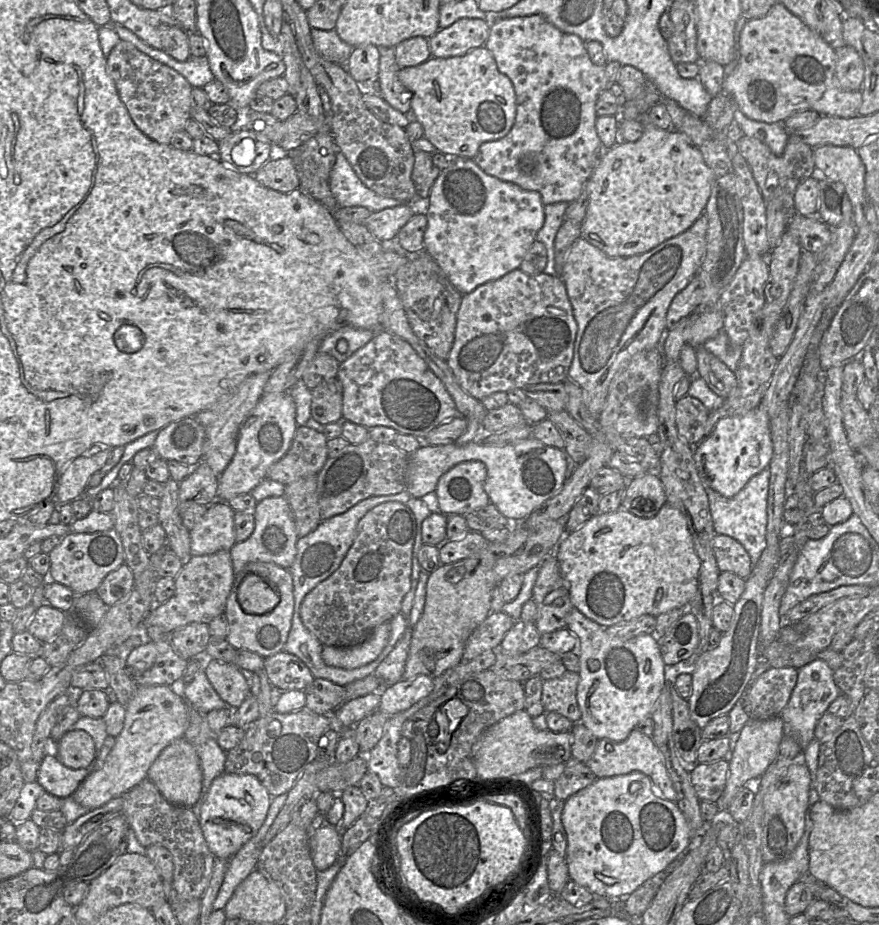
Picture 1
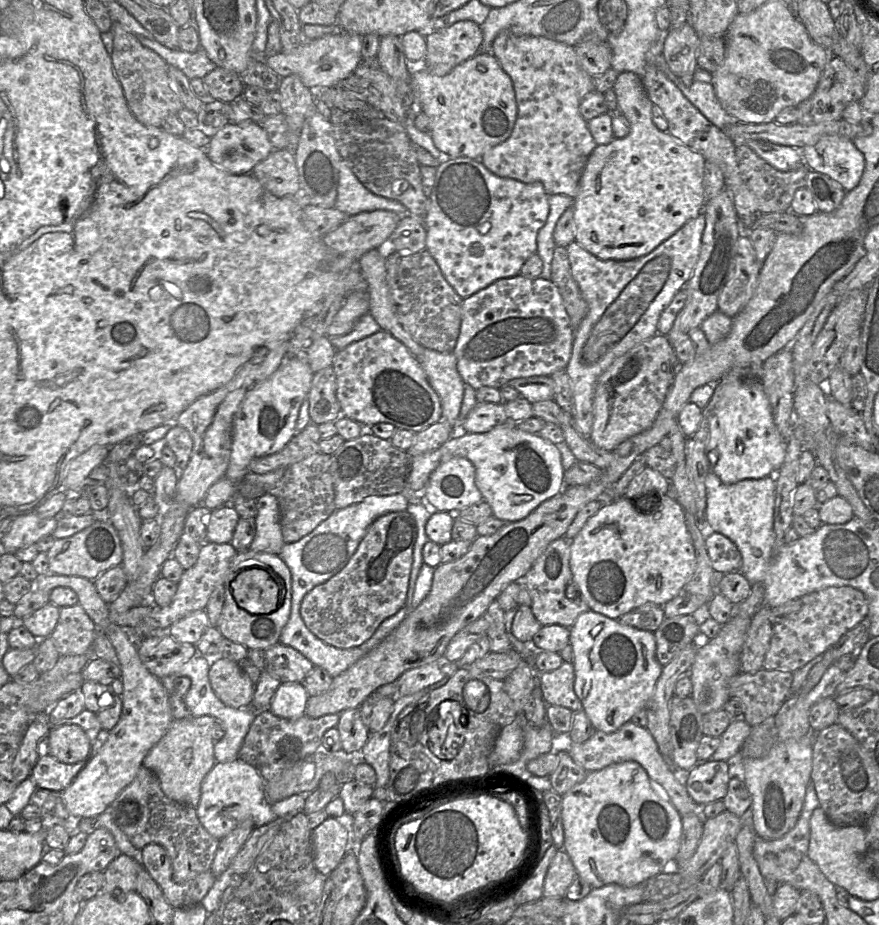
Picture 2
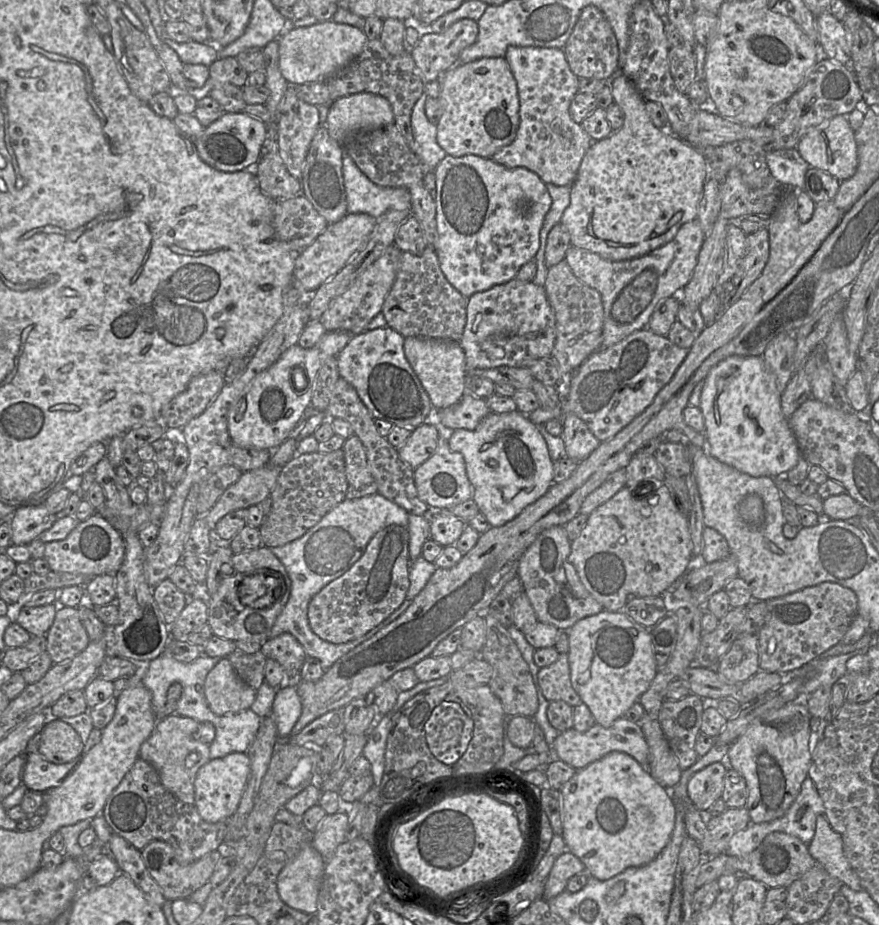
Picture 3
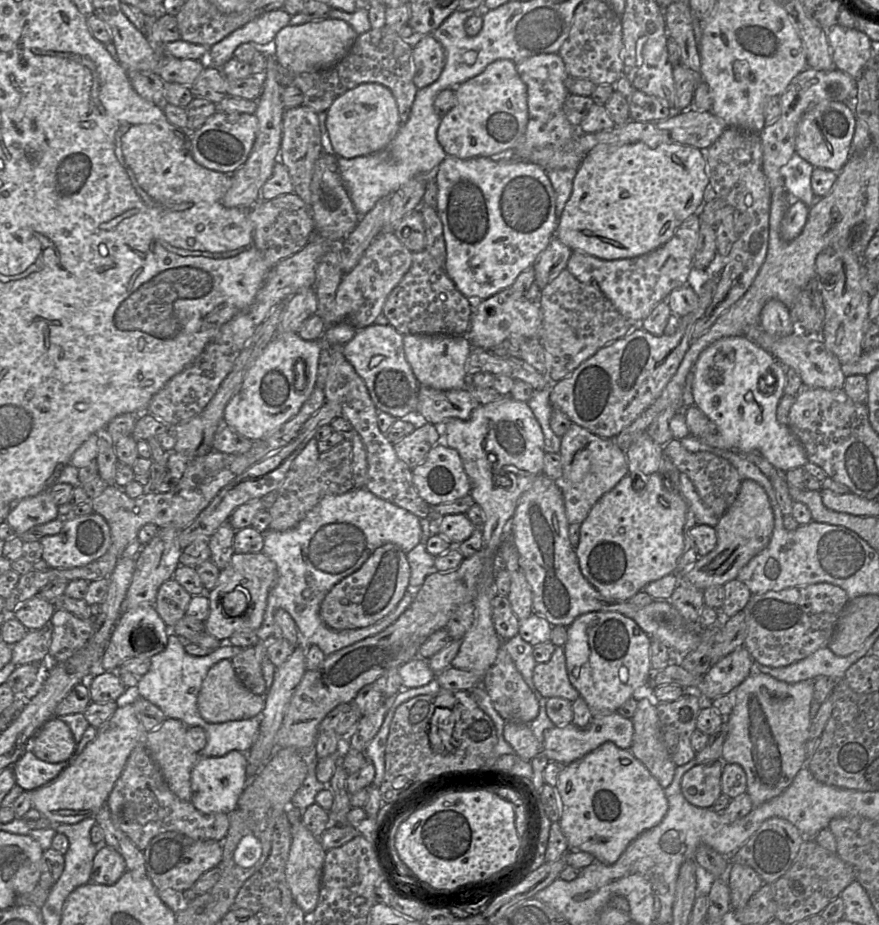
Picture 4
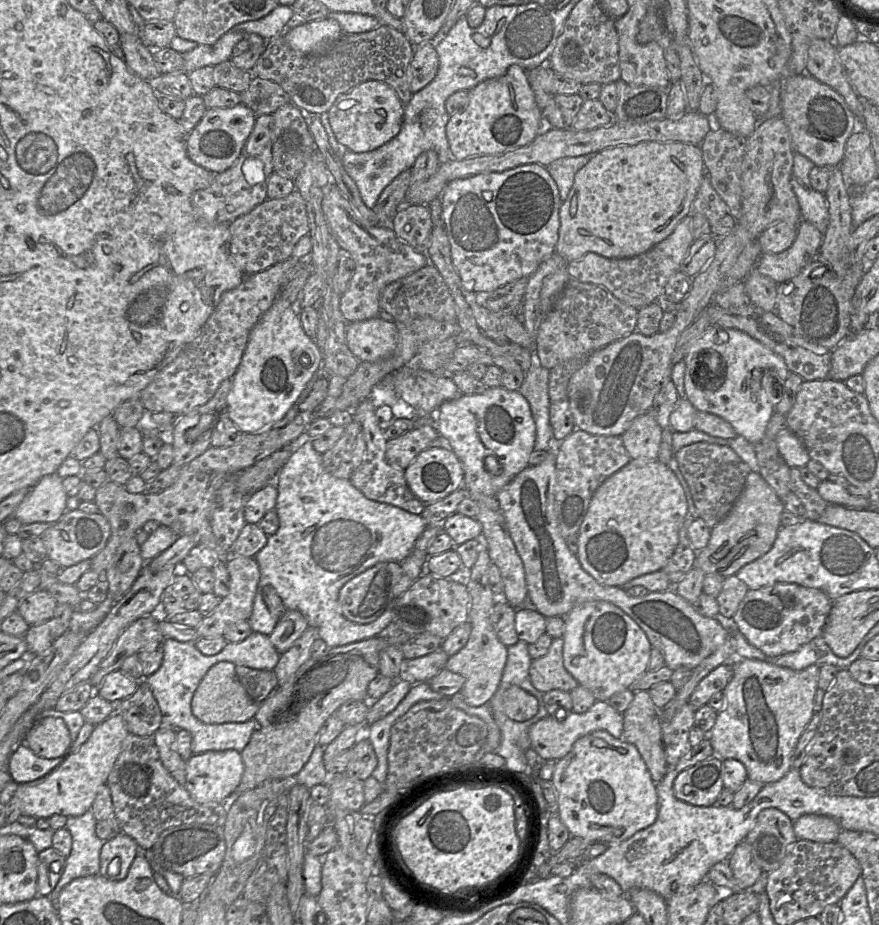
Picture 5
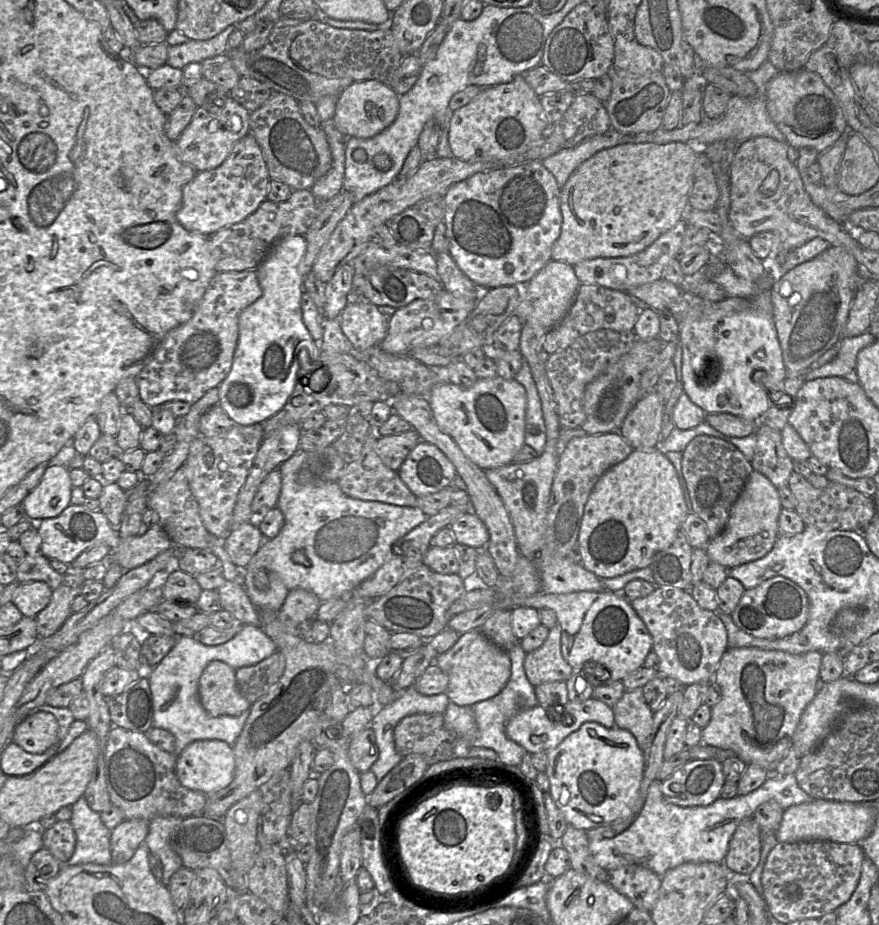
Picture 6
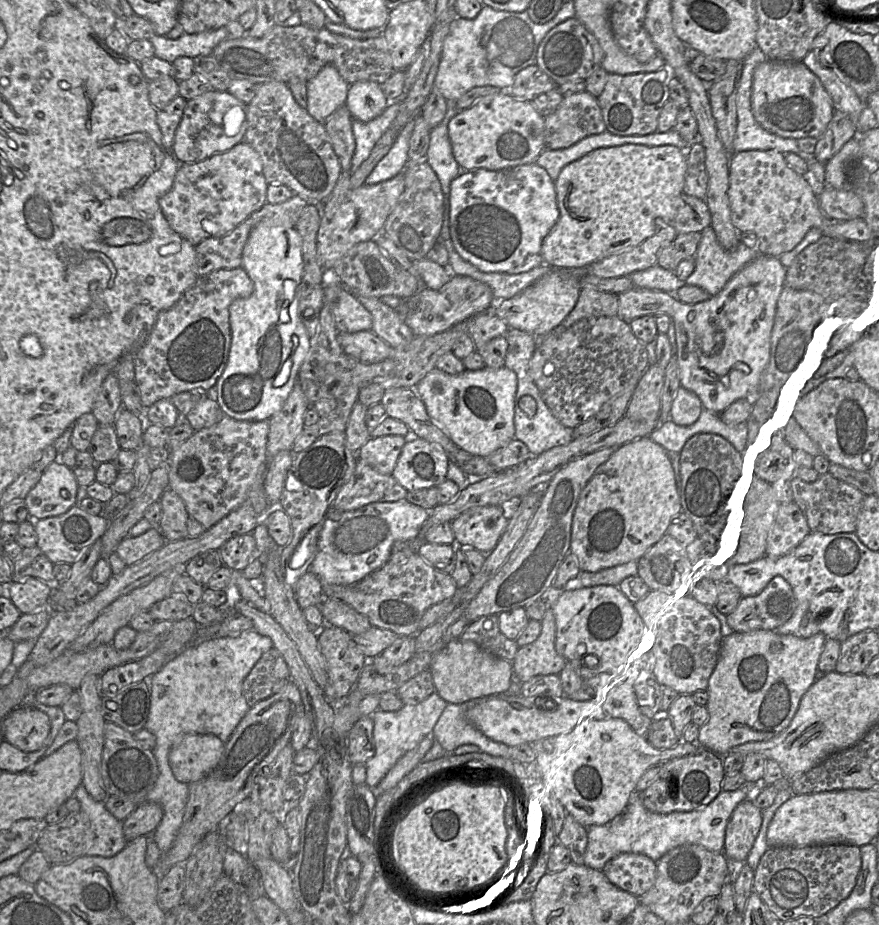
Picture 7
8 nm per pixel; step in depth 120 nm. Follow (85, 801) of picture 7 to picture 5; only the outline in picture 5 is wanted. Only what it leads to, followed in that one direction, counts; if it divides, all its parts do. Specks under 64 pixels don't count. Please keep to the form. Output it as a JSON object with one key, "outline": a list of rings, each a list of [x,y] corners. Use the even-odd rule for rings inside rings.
{"outline":[[[88,810],[80,816],[67,817],[65,828],[72,837],[72,848],[66,857],[65,869],[56,887],[48,896],[56,906],[62,889],[79,877],[99,874],[100,852],[106,840],[97,837],[95,832],[97,820]]]}

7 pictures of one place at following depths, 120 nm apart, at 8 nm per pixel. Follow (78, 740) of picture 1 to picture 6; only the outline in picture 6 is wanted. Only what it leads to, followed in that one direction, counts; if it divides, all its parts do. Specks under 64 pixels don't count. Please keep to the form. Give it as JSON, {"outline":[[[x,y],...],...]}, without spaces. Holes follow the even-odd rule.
{"outline":[[[34,711],[15,727],[13,742],[32,754],[42,754],[58,741],[58,722],[54,715]]]}

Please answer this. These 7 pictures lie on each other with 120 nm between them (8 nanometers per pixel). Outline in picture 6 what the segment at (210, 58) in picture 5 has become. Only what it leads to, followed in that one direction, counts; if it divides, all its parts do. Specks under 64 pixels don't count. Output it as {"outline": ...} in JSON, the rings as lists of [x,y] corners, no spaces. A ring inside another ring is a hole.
{"outline":[[[230,25],[209,40],[189,39],[185,43],[168,46],[166,64],[182,70],[189,63],[202,63],[208,58],[225,54],[228,50],[228,38],[237,28],[238,25]]]}

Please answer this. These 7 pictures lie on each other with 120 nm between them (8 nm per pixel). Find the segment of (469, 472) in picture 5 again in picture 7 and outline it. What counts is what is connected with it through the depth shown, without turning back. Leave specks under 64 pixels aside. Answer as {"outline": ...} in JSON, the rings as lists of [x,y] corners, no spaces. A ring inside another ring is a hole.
{"outline":[[[436,367],[415,386],[415,389],[430,418],[459,448],[487,458],[516,439],[514,410],[517,386],[517,375],[507,367],[465,370],[458,375],[447,374]]]}

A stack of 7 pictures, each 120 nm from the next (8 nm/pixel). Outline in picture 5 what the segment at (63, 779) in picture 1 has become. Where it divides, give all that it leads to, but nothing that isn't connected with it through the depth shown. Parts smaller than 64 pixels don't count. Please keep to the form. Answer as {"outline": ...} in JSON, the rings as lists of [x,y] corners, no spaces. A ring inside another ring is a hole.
{"outline":[[[19,743],[8,759],[7,771],[12,781],[27,783],[46,776],[64,760],[64,756],[54,759],[41,758],[35,755],[25,743]]]}

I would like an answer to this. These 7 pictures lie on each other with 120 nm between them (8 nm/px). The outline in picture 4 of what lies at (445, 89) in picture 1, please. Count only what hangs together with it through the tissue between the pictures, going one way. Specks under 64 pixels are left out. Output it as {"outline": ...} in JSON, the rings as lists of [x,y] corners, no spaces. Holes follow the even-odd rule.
{"outline":[[[497,60],[479,75],[454,88],[455,105],[442,118],[437,139],[448,156],[459,159],[501,157],[513,154],[521,144],[528,123],[527,87],[520,78],[516,64],[511,60]]]}

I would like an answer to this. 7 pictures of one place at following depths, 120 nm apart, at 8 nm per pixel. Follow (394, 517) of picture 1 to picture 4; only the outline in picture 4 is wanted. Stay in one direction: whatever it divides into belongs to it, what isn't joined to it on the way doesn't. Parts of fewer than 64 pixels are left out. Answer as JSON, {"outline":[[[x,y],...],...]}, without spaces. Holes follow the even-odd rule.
{"outline":[[[396,544],[377,548],[360,569],[337,583],[320,606],[320,617],[334,630],[371,626],[392,612],[407,592],[410,566],[407,554]]]}

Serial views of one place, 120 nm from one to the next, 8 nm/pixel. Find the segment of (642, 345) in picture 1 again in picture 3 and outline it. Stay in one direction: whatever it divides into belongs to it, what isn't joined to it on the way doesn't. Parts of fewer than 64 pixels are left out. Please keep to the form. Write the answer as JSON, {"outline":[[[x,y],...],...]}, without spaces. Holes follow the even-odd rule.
{"outline":[[[696,218],[682,225],[676,236],[670,242],[638,258],[610,261],[583,248],[572,245],[568,248],[565,259],[573,274],[581,282],[596,289],[602,297],[604,324],[602,342],[599,349],[609,348],[630,334],[645,329],[660,301],[669,297],[680,296],[681,291],[692,277],[704,239],[705,235],[700,221]],[[565,413],[562,417],[566,457],[578,462],[585,460],[601,444],[586,423],[573,413]]]}

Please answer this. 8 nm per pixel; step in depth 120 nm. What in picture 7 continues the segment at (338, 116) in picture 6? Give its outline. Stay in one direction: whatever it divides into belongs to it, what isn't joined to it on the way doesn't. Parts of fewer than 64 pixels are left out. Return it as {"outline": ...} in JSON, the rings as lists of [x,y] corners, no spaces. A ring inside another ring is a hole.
{"outline":[[[358,81],[350,85],[345,103],[352,118],[362,122],[381,115],[388,104],[381,86],[373,81]]]}

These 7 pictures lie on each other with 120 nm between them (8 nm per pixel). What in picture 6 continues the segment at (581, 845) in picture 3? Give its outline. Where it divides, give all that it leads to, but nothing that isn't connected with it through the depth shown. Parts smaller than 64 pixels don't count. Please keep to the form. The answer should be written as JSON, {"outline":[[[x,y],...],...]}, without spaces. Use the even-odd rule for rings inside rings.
{"outline":[[[586,722],[546,755],[549,794],[569,825],[588,831],[618,819],[635,819],[641,811],[644,755],[631,732],[616,726],[606,728],[596,722]]]}

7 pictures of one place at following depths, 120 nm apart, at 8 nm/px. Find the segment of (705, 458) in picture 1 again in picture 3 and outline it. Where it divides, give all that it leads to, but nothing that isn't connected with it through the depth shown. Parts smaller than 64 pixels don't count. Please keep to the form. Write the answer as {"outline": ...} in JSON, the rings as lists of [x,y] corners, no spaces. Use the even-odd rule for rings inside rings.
{"outline":[[[734,355],[716,364],[704,379],[699,405],[708,453],[753,477],[785,477],[802,455],[782,412],[781,396],[762,356]]]}

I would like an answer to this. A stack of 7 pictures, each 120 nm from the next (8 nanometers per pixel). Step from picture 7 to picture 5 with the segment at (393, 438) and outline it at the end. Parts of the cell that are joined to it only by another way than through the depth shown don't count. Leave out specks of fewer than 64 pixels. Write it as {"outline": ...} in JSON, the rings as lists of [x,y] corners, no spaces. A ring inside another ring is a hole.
{"outline":[[[424,425],[387,440],[386,460],[390,465],[405,470],[420,452],[432,447],[432,442],[438,436],[440,434],[434,425]]]}

